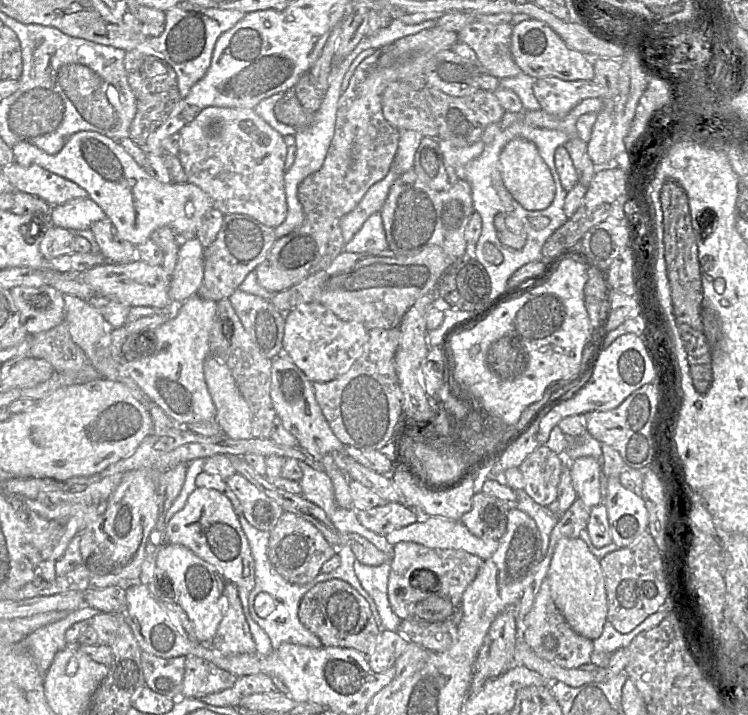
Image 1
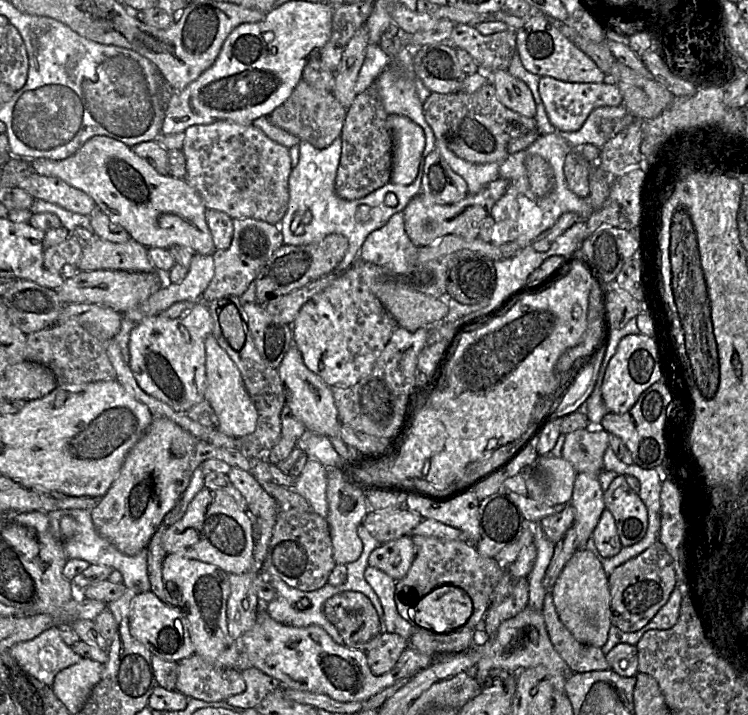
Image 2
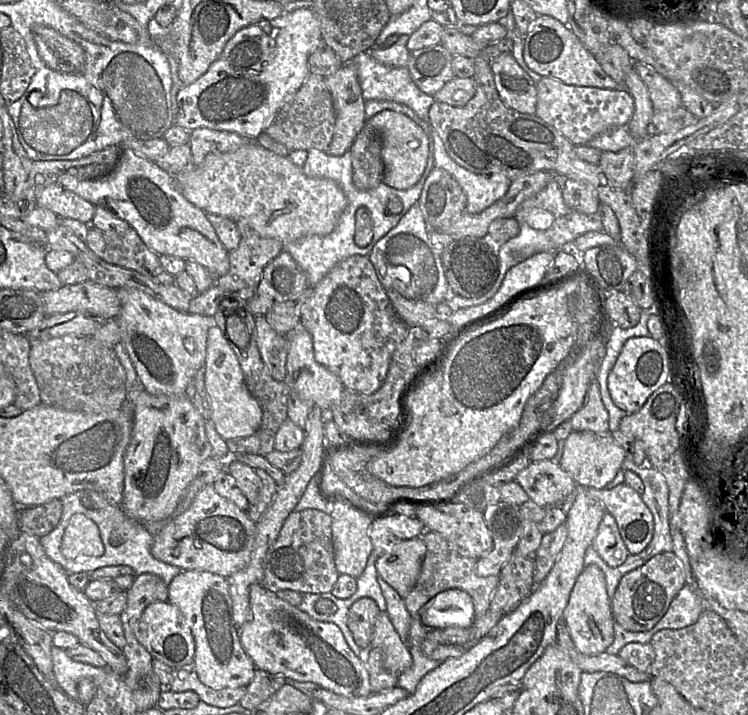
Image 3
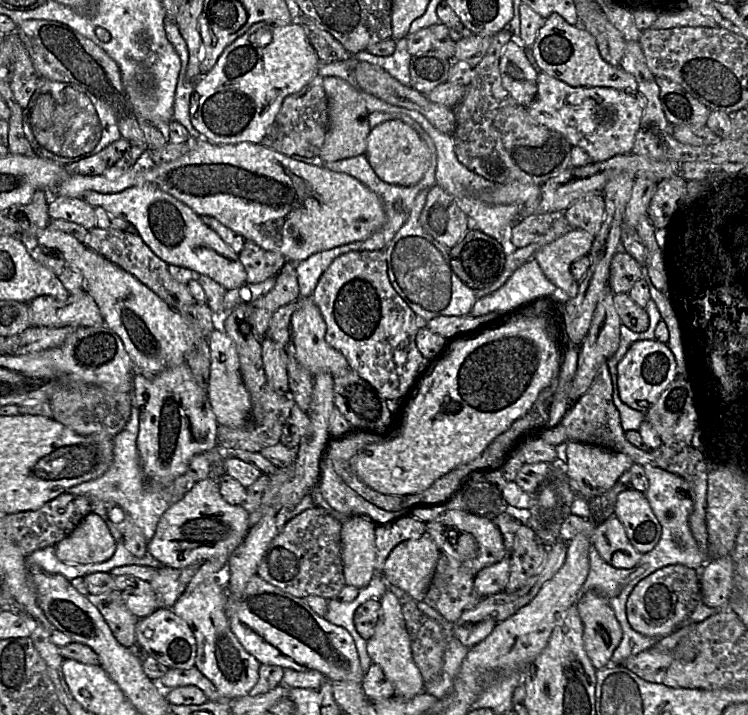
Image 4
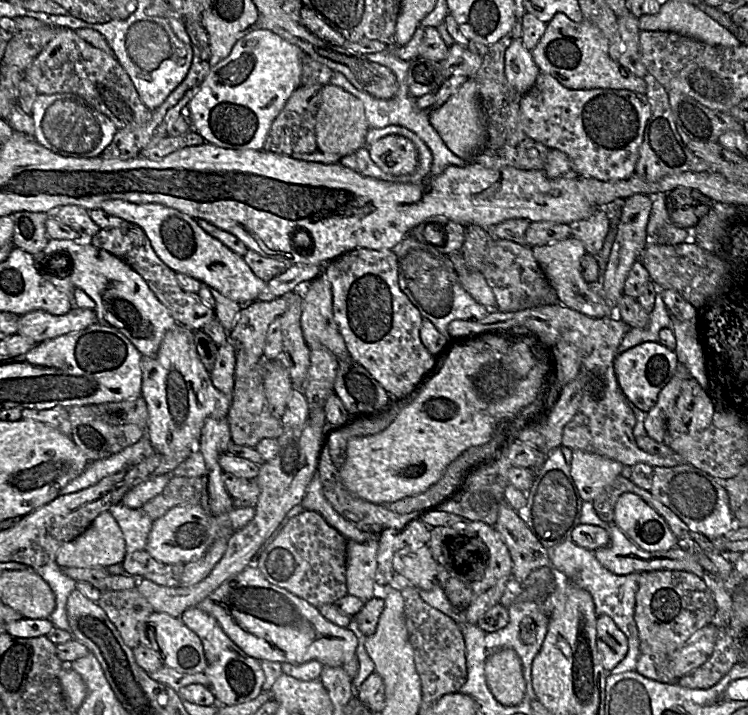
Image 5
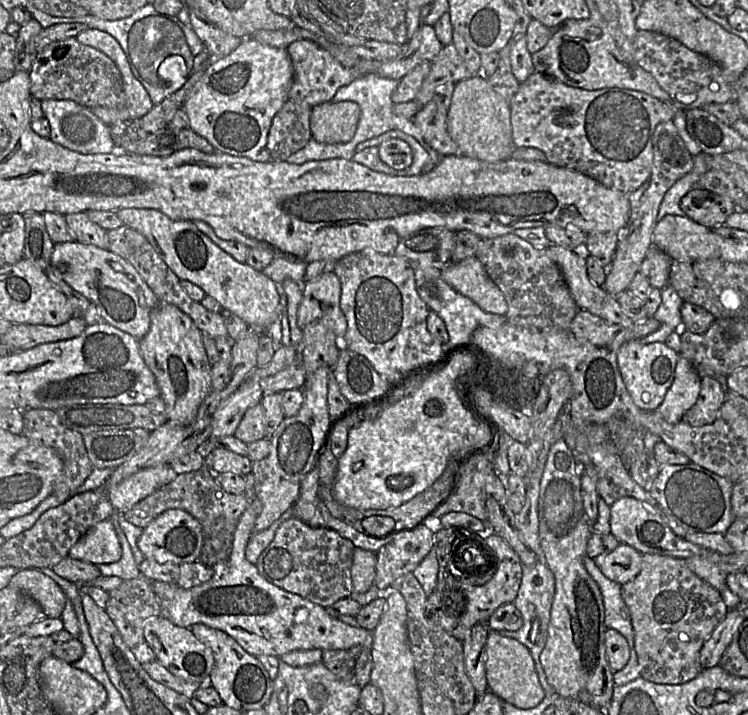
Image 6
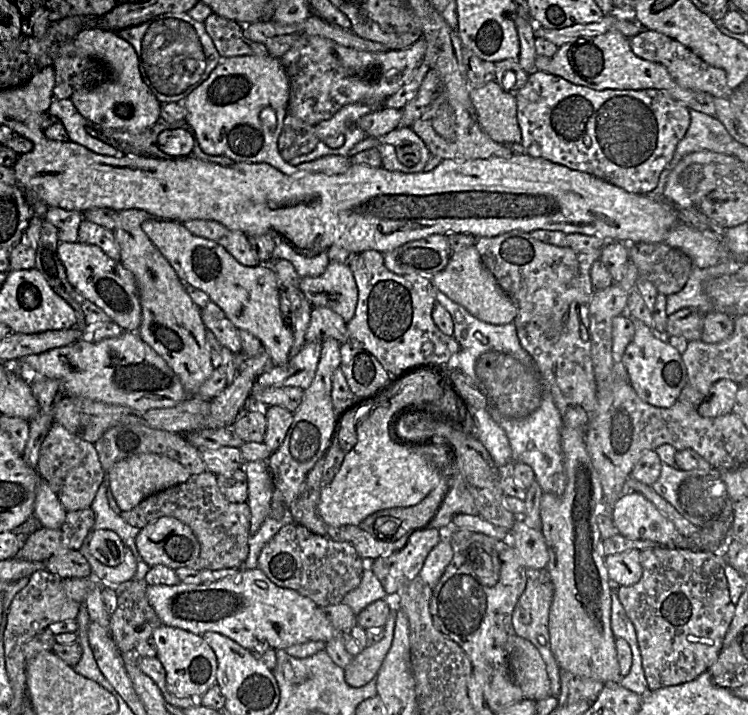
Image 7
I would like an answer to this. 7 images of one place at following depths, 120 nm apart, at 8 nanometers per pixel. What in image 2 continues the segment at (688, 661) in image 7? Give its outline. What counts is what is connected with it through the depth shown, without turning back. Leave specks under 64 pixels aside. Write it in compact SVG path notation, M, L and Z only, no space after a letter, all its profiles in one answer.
M657 540L638 556L616 567L608 576L611 623L623 632L640 630L668 601L676 581L673 559L664 544Z

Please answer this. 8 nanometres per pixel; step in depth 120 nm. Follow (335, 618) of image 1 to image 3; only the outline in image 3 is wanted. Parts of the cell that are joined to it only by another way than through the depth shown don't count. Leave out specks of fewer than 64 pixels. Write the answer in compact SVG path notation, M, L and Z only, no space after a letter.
M369 597L360 598L351 605L347 616L347 626L361 649L370 648L379 613L377 603Z

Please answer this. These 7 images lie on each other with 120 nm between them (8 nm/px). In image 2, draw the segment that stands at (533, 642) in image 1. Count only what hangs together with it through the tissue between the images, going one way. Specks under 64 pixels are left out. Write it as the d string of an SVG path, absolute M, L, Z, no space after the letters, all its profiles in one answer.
M551 589L546 591L541 612L555 651L572 672L582 673L610 669L601 648L580 643L561 622Z

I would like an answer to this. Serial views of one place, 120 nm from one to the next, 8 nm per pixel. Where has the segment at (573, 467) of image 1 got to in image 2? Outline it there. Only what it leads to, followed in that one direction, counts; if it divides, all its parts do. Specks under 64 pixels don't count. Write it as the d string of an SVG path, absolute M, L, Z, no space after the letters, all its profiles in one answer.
M577 473L570 504L575 509L575 551L584 549L604 511L603 491L598 474Z

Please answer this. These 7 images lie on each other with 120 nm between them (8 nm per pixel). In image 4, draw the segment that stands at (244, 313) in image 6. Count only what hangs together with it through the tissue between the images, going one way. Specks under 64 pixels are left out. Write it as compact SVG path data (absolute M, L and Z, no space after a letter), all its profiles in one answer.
M153 184L127 188L121 192L104 194L85 191L81 199L93 208L102 207L113 216L135 227L151 251L167 264L189 268L206 275L226 290L246 284L247 274L236 254L191 208Z

